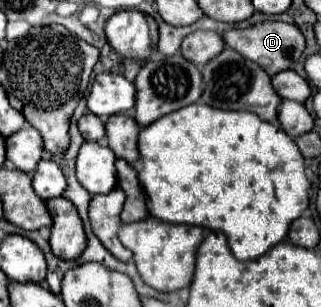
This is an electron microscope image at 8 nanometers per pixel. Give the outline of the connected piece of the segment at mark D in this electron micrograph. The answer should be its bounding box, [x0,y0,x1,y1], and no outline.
[223,22,305,70]

